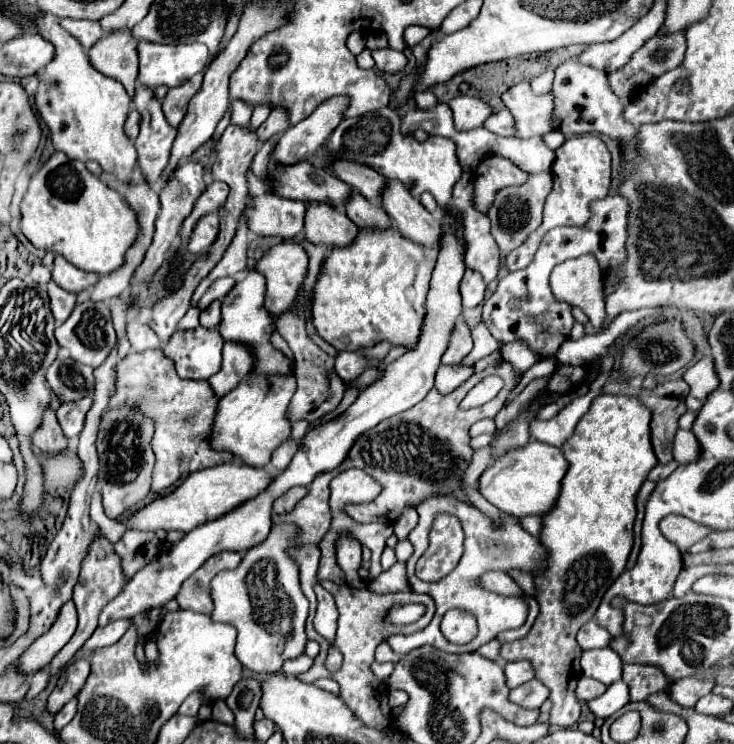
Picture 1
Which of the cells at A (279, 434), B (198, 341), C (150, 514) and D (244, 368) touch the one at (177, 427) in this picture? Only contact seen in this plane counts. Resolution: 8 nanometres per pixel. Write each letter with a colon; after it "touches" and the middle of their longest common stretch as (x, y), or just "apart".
A: touches (210, 434)
B: touches (175, 368)
C: touches (207, 467)
D: touches (212, 390)

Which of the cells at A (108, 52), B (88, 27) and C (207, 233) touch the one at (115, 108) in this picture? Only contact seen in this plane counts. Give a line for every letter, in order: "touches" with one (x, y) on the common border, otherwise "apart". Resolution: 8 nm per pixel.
A: touches (107, 74)
B: touches (72, 35)
C: apart

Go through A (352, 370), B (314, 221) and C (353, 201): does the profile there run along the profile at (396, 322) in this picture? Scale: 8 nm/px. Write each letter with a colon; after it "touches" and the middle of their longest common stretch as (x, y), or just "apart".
A: touches (347, 351)
B: touches (345, 245)
C: touches (375, 227)

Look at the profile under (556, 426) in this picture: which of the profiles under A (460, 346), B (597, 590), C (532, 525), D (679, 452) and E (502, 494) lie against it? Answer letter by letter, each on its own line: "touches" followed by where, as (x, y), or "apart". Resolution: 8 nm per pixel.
A: apart
B: touches (579, 420)
C: apart
D: apart
E: touches (545, 442)

